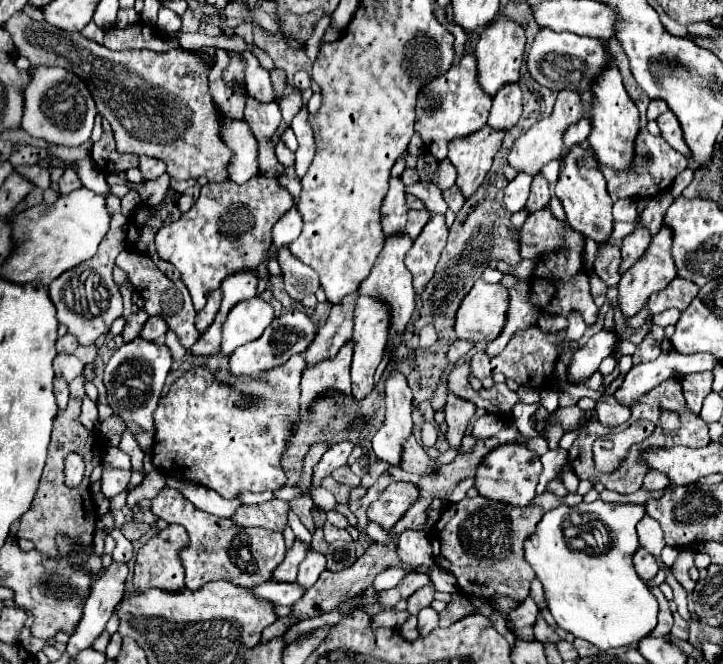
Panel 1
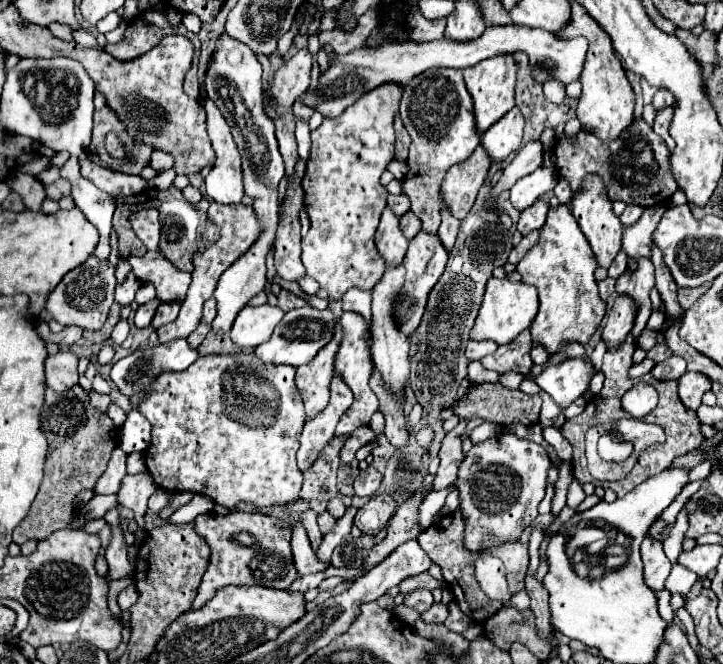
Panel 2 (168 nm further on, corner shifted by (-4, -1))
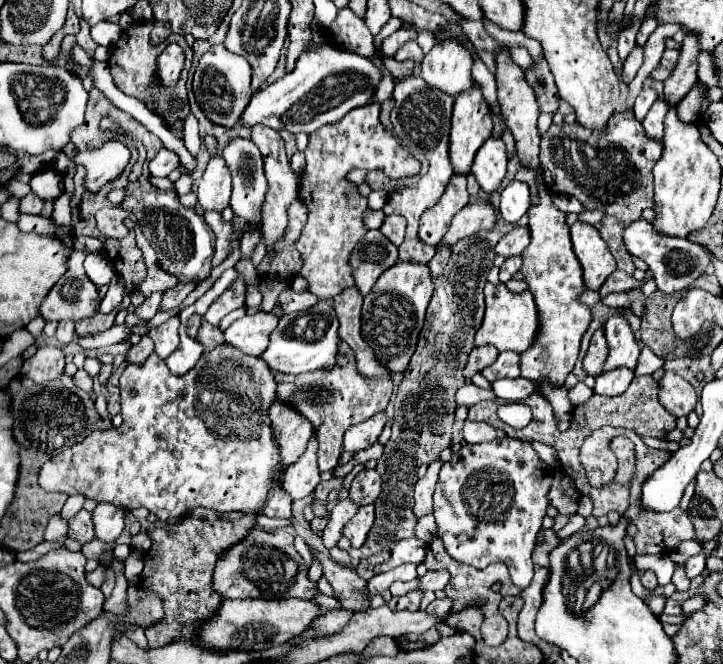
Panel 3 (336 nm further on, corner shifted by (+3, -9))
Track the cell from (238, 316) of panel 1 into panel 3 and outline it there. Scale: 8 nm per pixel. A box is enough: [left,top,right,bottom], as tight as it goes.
[224,312,278,356]

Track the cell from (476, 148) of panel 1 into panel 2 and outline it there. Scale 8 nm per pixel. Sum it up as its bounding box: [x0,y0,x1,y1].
[443,146,489,220]

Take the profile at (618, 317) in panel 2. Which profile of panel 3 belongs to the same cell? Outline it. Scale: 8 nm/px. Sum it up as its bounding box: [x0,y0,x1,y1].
[582,330,606,376]

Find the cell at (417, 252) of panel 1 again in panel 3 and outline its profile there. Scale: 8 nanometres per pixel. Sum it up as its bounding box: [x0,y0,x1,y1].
[362,262,434,374]

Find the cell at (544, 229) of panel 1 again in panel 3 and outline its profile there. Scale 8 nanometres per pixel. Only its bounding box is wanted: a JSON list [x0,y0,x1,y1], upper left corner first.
[500,256,522,284]

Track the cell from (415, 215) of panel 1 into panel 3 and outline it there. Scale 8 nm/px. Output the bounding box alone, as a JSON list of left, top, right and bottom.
[380,216,406,246]

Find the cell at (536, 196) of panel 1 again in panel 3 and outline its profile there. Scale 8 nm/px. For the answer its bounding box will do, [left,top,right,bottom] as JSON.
[494,226,530,258]

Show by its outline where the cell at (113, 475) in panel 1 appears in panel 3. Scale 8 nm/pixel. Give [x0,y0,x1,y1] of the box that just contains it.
[60,496,84,520]

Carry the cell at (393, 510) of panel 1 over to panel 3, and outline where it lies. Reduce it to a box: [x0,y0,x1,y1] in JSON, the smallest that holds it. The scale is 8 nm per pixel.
[342,504,374,548]

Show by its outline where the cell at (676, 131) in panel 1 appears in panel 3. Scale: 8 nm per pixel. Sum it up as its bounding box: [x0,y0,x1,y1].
[642,100,668,140]

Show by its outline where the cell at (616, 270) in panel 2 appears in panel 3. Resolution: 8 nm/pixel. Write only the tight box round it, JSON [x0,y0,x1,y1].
[600,270,653,298]

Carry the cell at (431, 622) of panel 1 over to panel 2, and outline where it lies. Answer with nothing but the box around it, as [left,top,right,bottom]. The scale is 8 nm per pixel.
[421,604,447,624]

